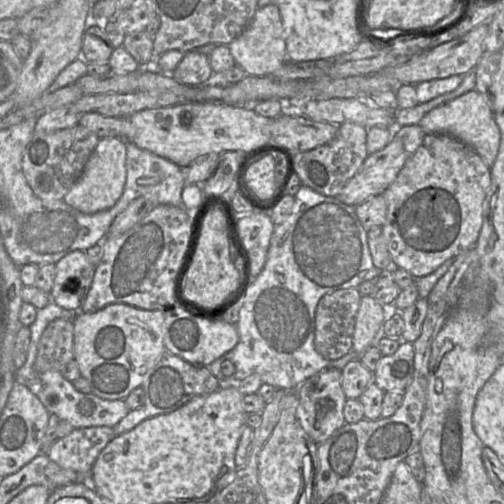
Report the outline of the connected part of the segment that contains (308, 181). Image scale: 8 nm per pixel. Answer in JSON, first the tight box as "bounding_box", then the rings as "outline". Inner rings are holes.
{"bounding_box":[292,122,368,196],"outline":[[[351,122],[340,124],[335,138],[330,142],[308,151],[292,151],[292,174],[296,172],[302,184],[315,191],[325,196],[336,196],[368,156],[366,135],[367,129],[361,125]]]}

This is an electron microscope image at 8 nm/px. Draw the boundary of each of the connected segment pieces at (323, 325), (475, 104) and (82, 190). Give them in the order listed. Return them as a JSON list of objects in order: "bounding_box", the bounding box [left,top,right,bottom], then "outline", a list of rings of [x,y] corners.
[{"bounding_box":[314,287,360,360],"outline":[[[351,287],[320,298],[315,313],[314,346],[326,359],[336,360],[351,351],[360,298],[358,289]]]},{"bounding_box":[418,89,500,167],"outline":[[[476,89],[428,112],[418,123],[425,134],[448,134],[470,146],[491,167],[500,146],[500,130],[483,94]]]},{"bounding_box":[63,137,126,214],"outline":[[[118,137],[101,138],[85,167],[63,198],[74,209],[94,214],[113,207],[121,197],[126,182],[126,140]]]}]

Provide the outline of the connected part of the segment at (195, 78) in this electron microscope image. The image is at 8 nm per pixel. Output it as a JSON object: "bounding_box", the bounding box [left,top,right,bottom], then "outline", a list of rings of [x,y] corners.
{"bounding_box":[171,50,214,86],"outline":[[[192,50],[185,53],[171,75],[181,84],[198,86],[211,82],[214,73],[210,66],[209,56]]]}

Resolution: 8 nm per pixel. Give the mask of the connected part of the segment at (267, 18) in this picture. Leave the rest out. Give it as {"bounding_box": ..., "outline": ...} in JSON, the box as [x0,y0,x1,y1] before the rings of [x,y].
{"bounding_box":[227,4,286,76],"outline":[[[273,4],[257,8],[247,28],[227,46],[236,65],[244,69],[249,76],[272,74],[286,62],[286,45],[279,8]]]}

